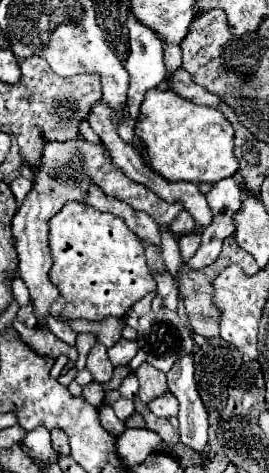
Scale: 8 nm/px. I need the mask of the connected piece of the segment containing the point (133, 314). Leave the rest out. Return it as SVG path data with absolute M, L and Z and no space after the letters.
M156 291L148 293L139 300L125 315L125 323L135 328L139 326L138 319L151 309L151 303L156 296Z

